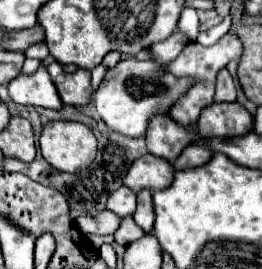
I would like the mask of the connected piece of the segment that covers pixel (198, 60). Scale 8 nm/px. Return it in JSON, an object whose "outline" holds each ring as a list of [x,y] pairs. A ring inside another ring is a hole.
{"outline":[[[225,34],[225,36],[223,36],[217,44],[213,44],[213,46],[201,46],[201,44],[197,44],[197,42],[189,42],[189,44],[183,48],[183,52],[177,56],[177,60],[173,60],[173,62],[167,66],[167,70],[169,70],[173,76],[177,76],[177,78],[191,78],[191,80],[193,80],[193,86],[173,104],[169,116],[171,116],[177,124],[181,124],[181,126],[185,126],[185,128],[195,126],[197,120],[199,120],[201,110],[203,110],[205,106],[209,106],[209,104],[215,102],[213,96],[215,96],[215,78],[217,78],[217,72],[219,72],[221,68],[225,68],[233,58],[241,58],[241,52],[243,52],[241,40],[235,38],[233,34]]]}

